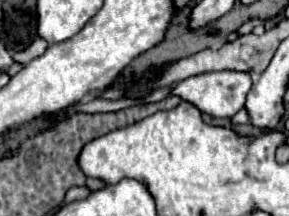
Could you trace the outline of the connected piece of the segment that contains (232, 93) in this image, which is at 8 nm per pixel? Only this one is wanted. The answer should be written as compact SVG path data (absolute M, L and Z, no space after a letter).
M220 70L220 72L204 72L200 76L190 76L188 80L174 84L172 94L194 104L200 112L206 112L216 118L232 118L244 106L250 86L252 86L250 74L234 72L234 70Z

